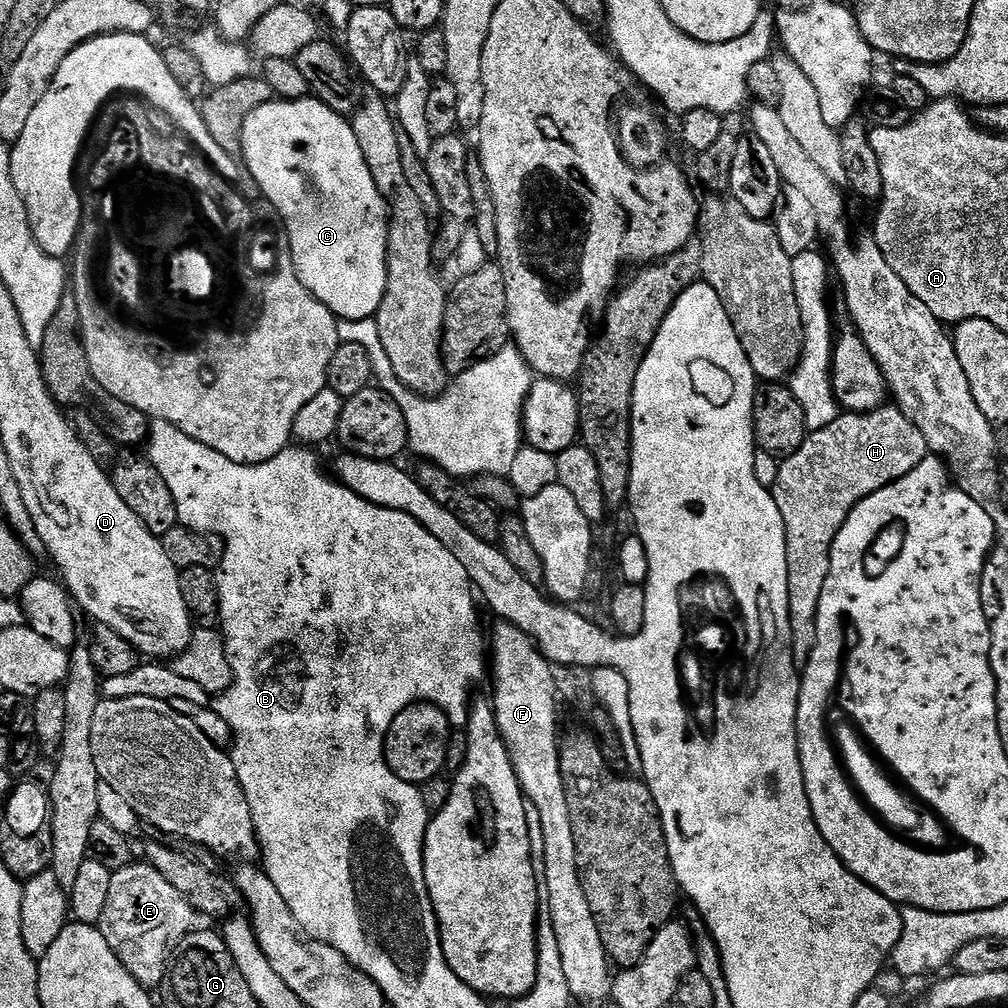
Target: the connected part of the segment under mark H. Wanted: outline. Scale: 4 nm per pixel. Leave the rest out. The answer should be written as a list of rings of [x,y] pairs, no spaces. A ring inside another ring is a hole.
[[[895,406],[876,408],[872,412],[849,412],[840,414],[824,429],[808,432],[802,446],[793,456],[783,457],[776,481],[770,484],[774,502],[784,523],[786,542],[786,566],[788,567],[788,621],[802,627],[804,649],[811,649],[816,641],[816,619],[818,602],[822,598],[822,586],[830,574],[830,550],[838,530],[846,522],[850,510],[858,506],[870,494],[890,486],[898,478],[910,474],[914,466],[929,455],[926,438],[912,421],[904,417],[903,411]]]

